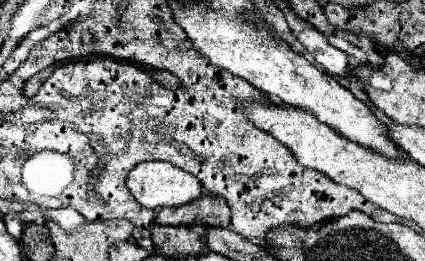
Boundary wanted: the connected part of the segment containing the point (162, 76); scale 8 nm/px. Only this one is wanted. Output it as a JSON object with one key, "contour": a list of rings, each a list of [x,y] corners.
{"contour":[[[149,70],[149,74],[159,82],[159,84],[171,84],[171,86],[179,86],[179,80],[171,74],[171,72],[167,72],[167,70]]]}

